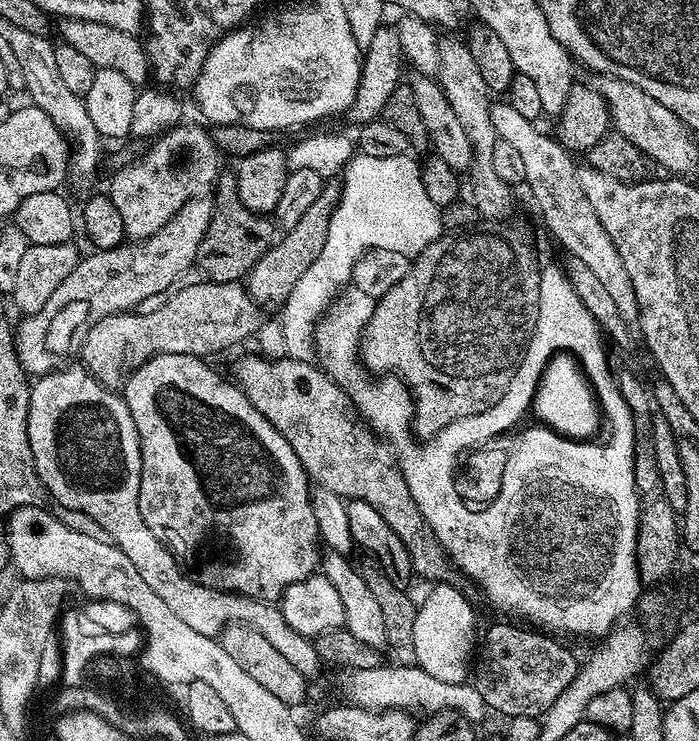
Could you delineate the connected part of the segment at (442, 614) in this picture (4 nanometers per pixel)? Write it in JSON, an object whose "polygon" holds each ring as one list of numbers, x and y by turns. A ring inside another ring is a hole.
{"polygon":[[437,583,430,589,430,594,419,603,415,614,415,663,440,682,465,683,478,644,474,610,457,585]]}

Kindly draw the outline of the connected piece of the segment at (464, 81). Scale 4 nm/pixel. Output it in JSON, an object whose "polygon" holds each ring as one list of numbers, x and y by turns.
{"polygon":[[440,40,440,70,438,82,443,88,446,98,450,98,450,106,454,115,462,121,466,135,470,137,472,147,472,167,466,173,466,186,460,189,460,199,474,206,474,210,484,220,500,220,512,208,513,185,502,182,498,178,498,170,494,170,494,146,497,142,492,117,493,97,488,91,486,82,482,82,482,73,470,54,467,43,460,40]]}

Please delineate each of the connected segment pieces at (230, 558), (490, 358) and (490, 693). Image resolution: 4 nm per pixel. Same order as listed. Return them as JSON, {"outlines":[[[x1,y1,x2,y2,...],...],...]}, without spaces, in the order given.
{"outlines":[[[158,353,150,357,145,364,138,366,122,387,122,395,134,418,142,450,142,482,138,490,138,506,142,510,142,522,146,522,150,530,154,530,157,538,171,550,172,555,180,561,188,575,202,586,217,588,220,592,234,592,238,596,249,596,255,600,276,602,284,593,284,589,302,578,313,575,321,563,320,527,314,518,308,473,304,471,304,466,298,454,290,446,290,442,282,438,276,427,244,397,239,387,230,382,227,384,206,363,208,362,198,356]],[[516,228,510,229,509,232,476,231,478,230,464,230,459,234,441,234,437,240,430,242,430,246,426,246,426,250,422,250,419,256,411,261,406,278,402,278,393,288,386,290,384,296,376,300,374,314,370,314,364,332,360,335,360,359,363,367,372,374,387,372,395,374,408,389,412,398,414,432,417,437,431,438,458,418,477,416,478,413,492,407,501,397,500,389,504,388,508,377,512,374,516,356,519,355,519,350,523,347,528,332,531,331,533,320,536,319,536,297,540,292,542,277,540,277,540,268,536,265,536,256,532,253,531,246,524,244]],[[492,624,485,632,483,629,478,644,478,655,474,660,474,685,485,705,491,711,493,708,501,712,504,718,543,717,558,694,574,682,578,671,578,659,566,645,551,640,556,638,543,631,528,628,519,628,516,624]]]}

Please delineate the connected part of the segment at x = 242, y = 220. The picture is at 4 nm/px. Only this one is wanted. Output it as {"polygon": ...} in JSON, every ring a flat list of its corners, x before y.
{"polygon":[[221,175,214,185,210,226,196,255,198,268,214,283,243,281,258,262,258,258,262,258,262,254,266,254,266,250,272,247,272,228,274,229,273,221,267,215,251,212,242,202,242,198,238,198,235,175]]}

